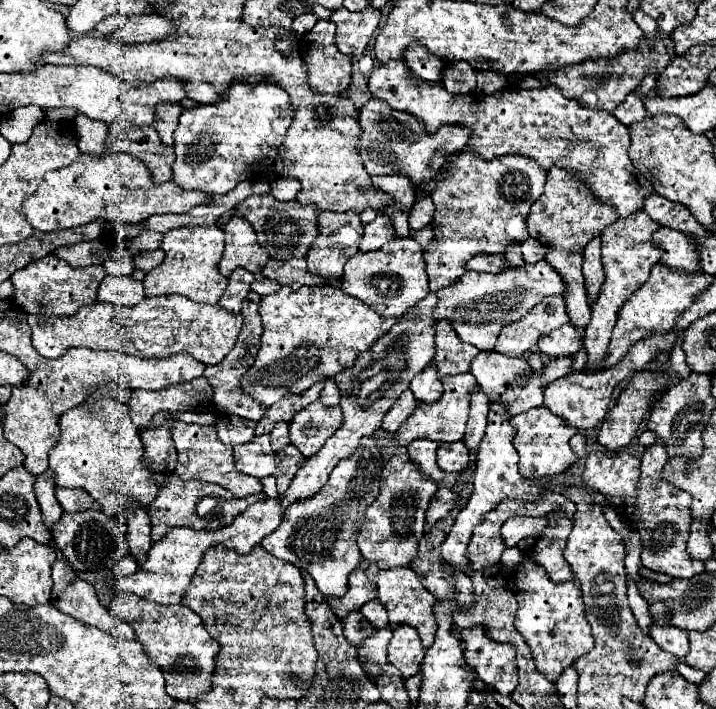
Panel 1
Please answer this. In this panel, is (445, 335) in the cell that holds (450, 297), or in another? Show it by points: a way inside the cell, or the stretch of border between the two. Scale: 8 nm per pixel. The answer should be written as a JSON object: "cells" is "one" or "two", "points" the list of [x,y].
{"cells":"two","points":[[437,321],[442,319],[451,321],[458,337],[462,341],[470,343],[470,345],[475,345],[481,352]]}

